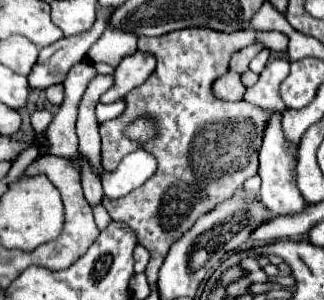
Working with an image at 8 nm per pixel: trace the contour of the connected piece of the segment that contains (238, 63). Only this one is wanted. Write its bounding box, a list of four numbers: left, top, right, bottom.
[230,42,264,72]

